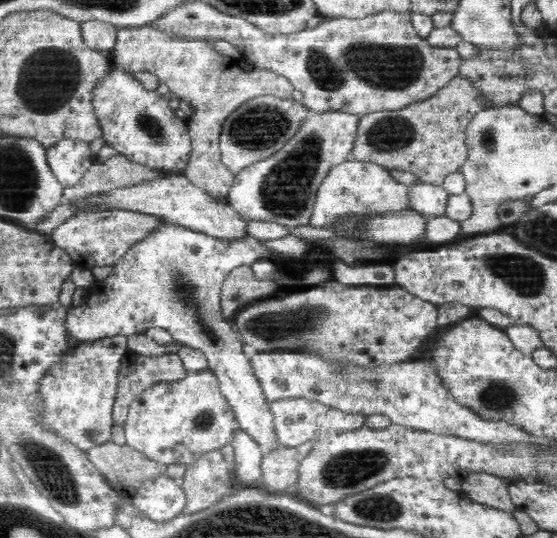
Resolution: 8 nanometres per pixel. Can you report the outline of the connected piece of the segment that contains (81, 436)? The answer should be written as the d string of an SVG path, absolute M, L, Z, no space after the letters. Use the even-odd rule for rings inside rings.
M107 336L93 343L79 343L61 356L43 376L39 395L45 409L41 423L80 450L111 442L113 404L118 388L119 366L125 357L127 336Z

